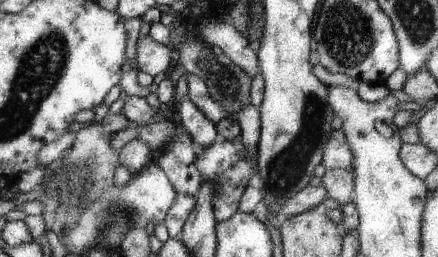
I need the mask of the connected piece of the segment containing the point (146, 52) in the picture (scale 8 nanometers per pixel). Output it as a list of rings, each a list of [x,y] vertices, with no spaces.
[[[141,36],[137,40],[136,58],[134,61],[140,71],[154,77],[164,73],[170,66],[170,60],[172,60],[171,52],[171,48],[156,42],[156,40],[152,40],[150,36]]]

